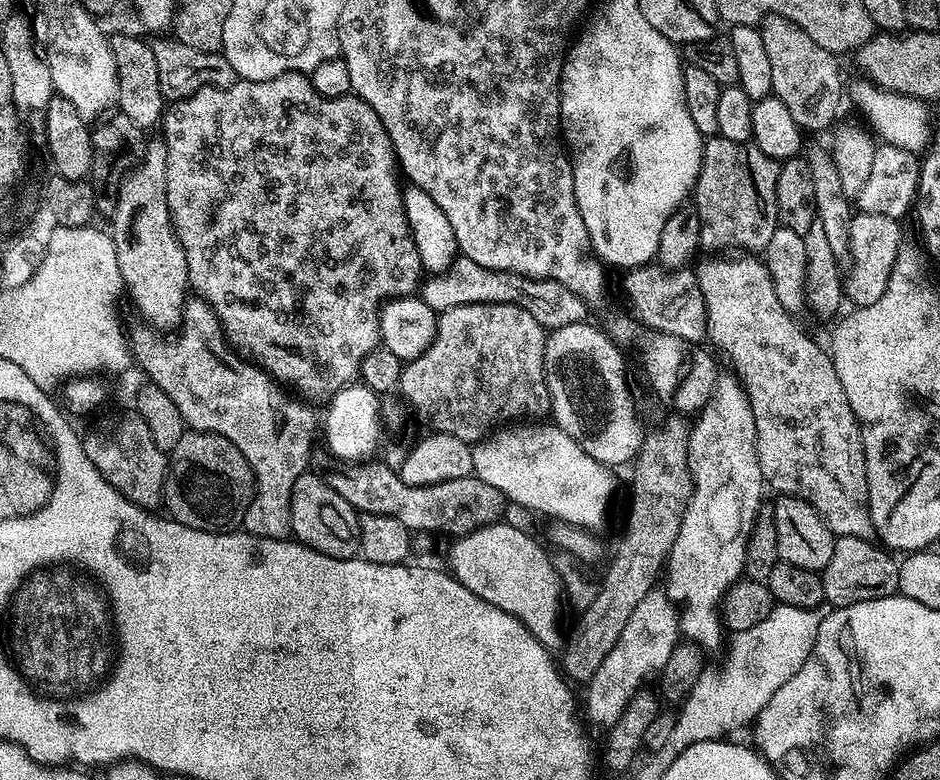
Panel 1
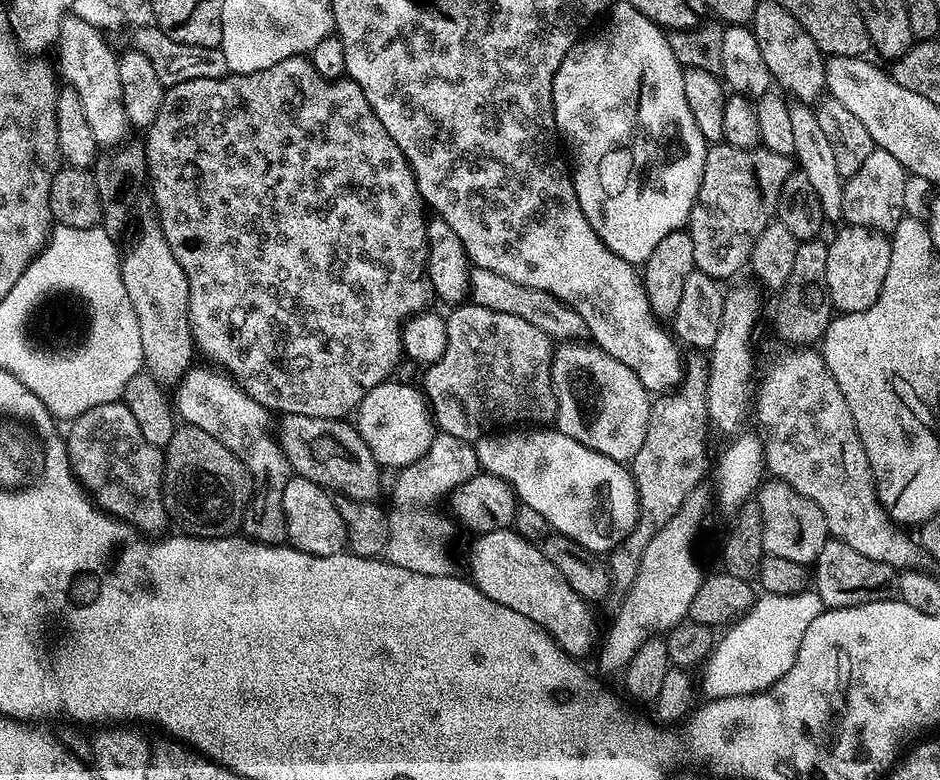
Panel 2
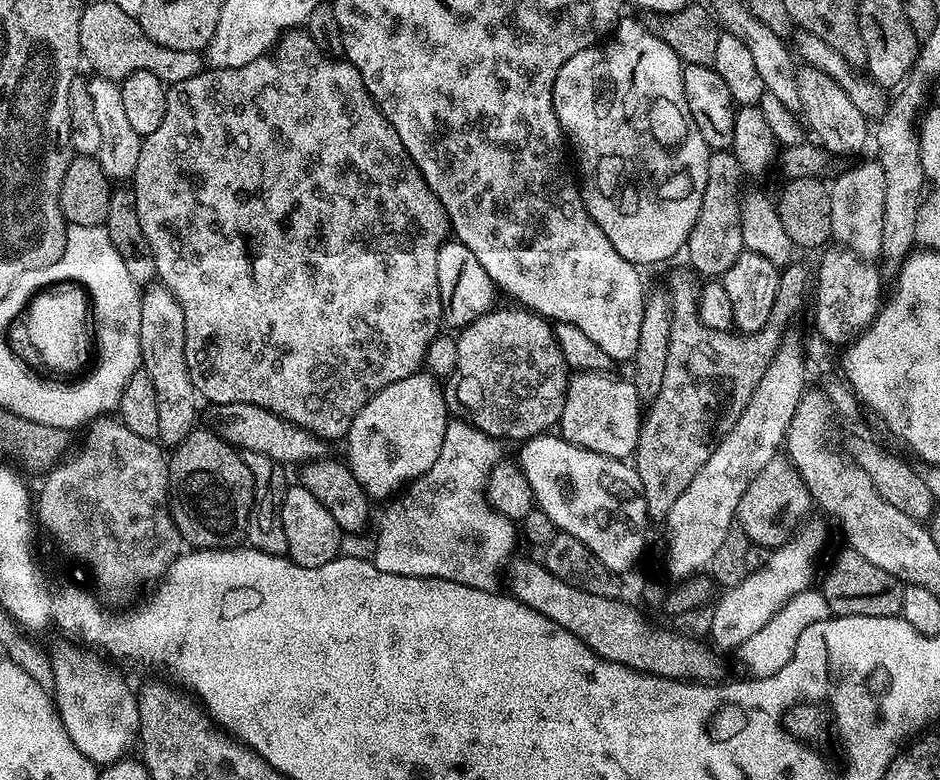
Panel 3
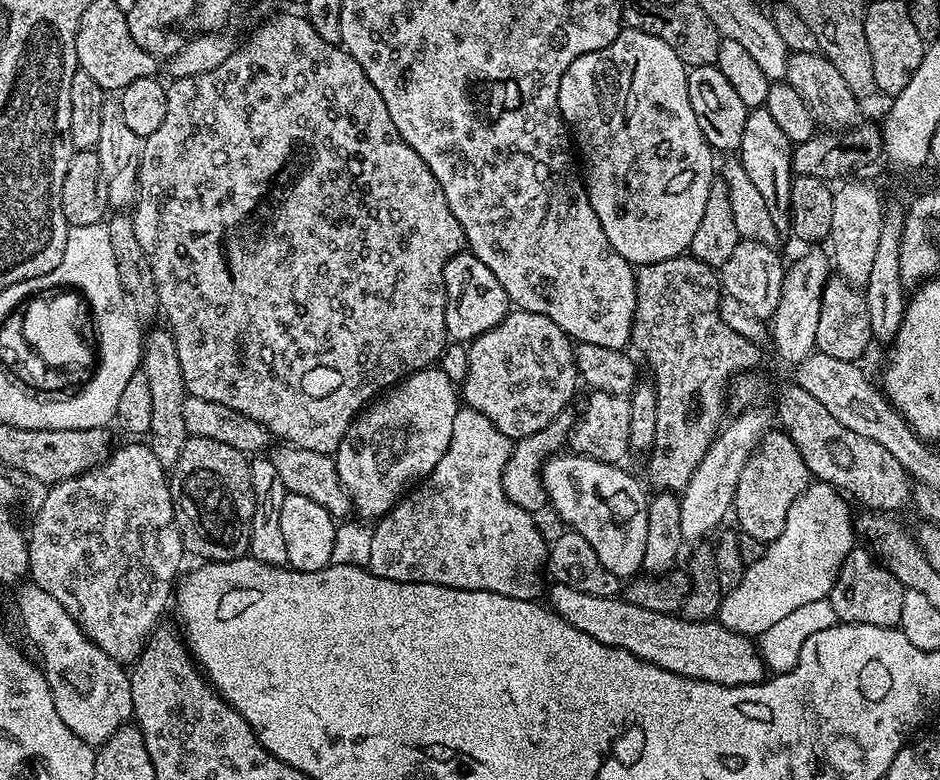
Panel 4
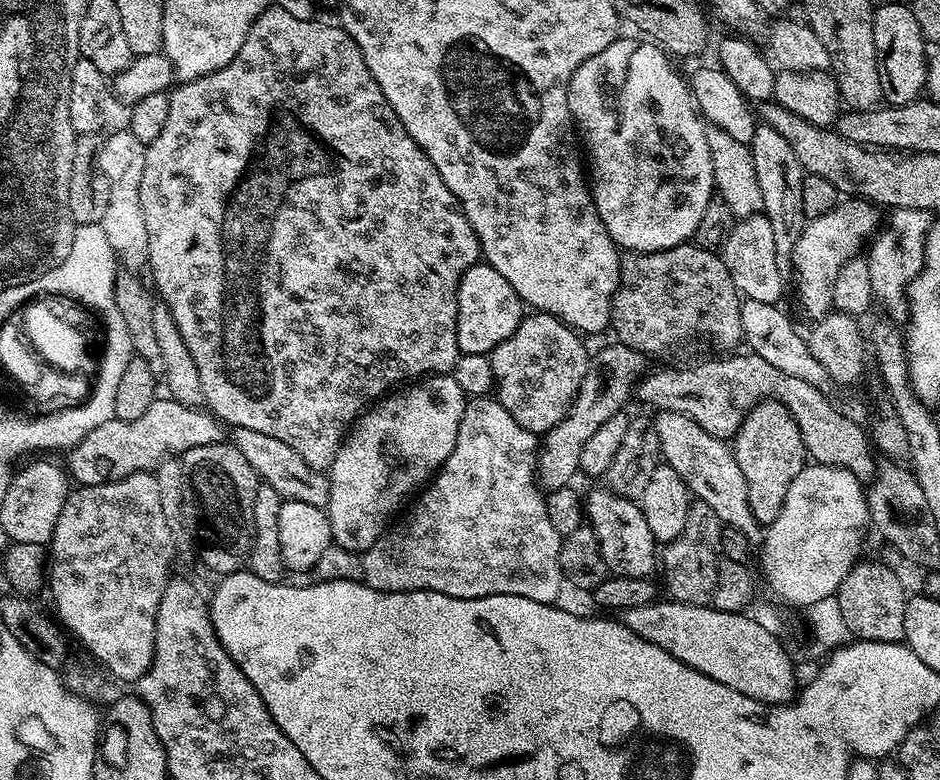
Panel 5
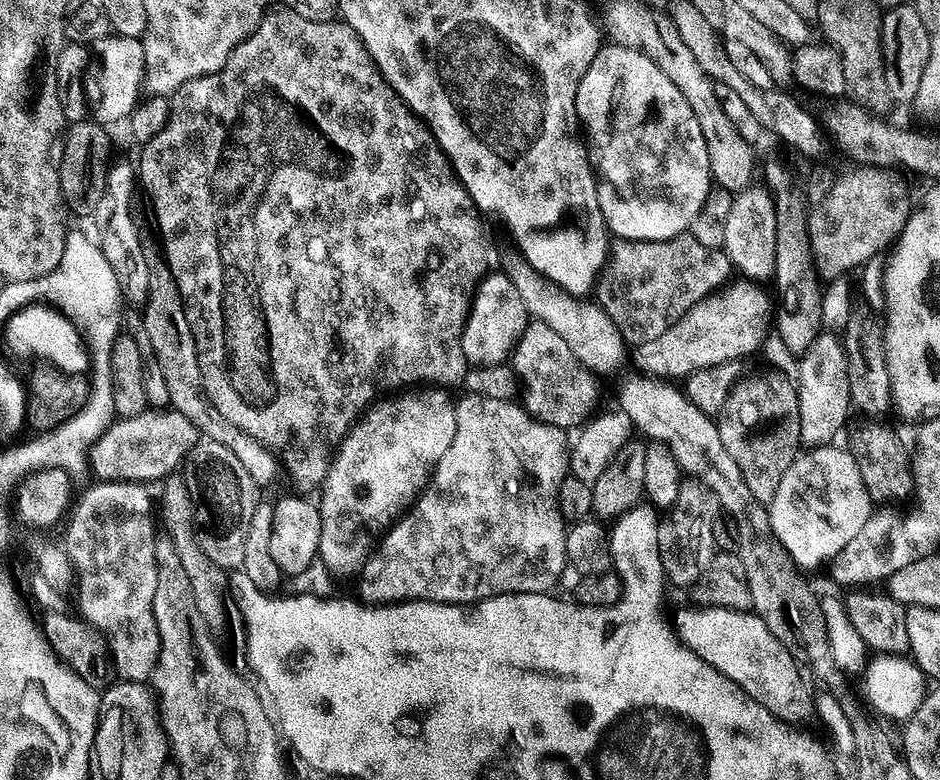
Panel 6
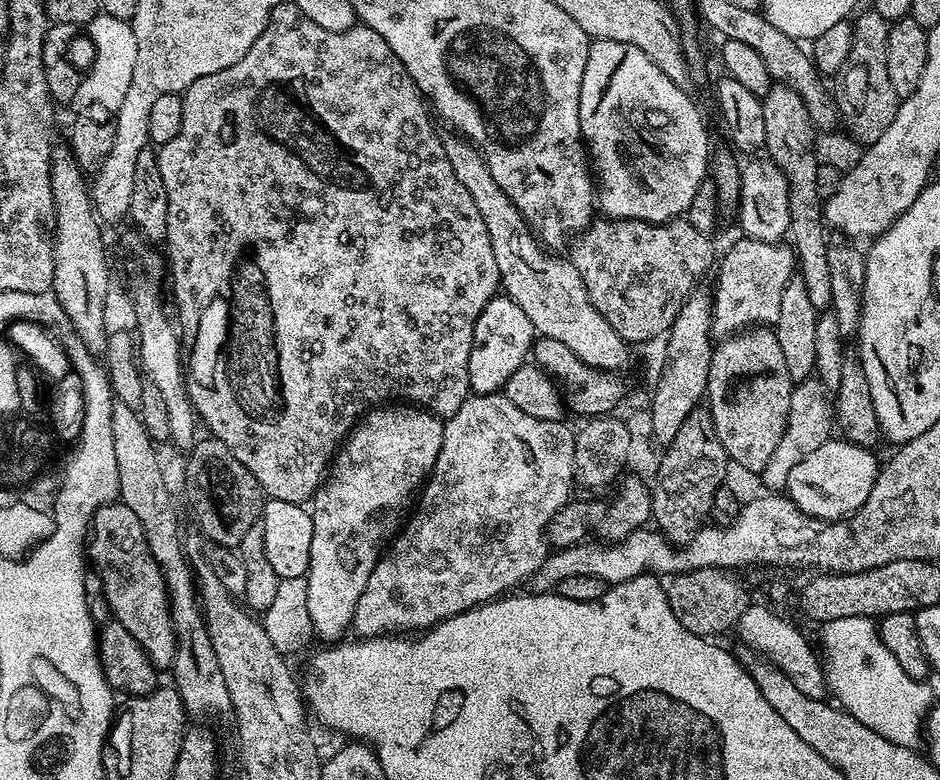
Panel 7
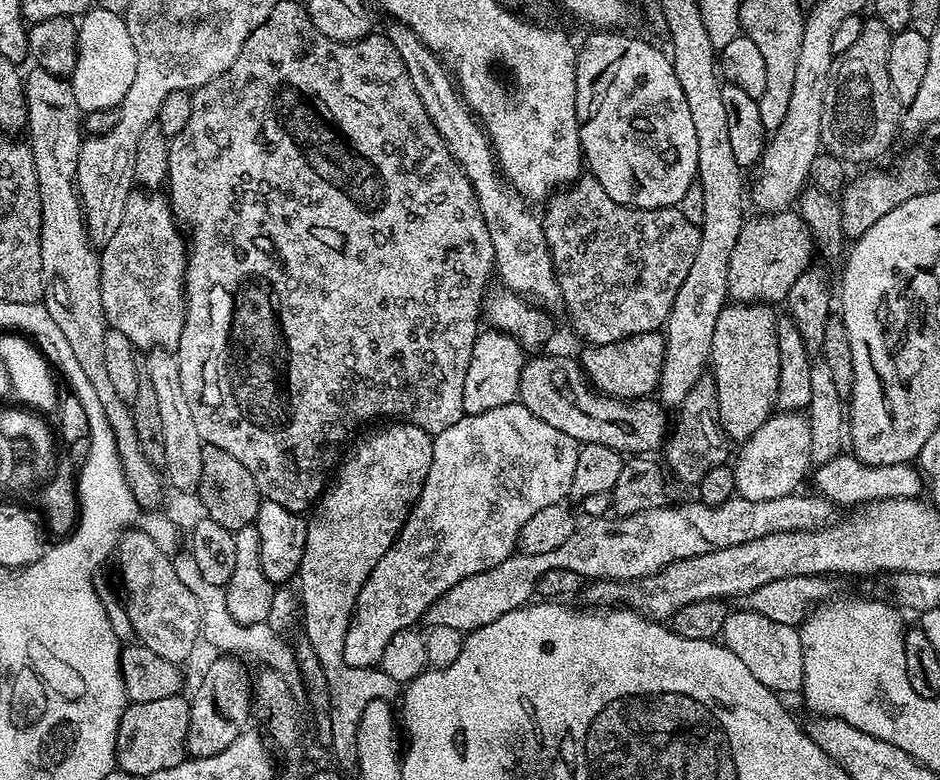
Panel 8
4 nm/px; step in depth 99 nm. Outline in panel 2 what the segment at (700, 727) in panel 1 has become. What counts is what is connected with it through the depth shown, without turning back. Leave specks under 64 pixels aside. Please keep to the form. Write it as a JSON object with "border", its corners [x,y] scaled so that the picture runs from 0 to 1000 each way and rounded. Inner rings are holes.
{"border":[[[856,756],[847,762],[813,762],[801,773],[800,778],[796,781],[789,790],[786,791],[773,806],[774,812],[770,817],[765,817],[764,824],[759,829],[757,840],[753,842],[751,850],[748,853],[747,860],[749,860],[749,885],[747,879],[747,887],[750,894],[763,897],[764,895],[777,895],[778,892],[797,892],[803,887],[815,887],[820,882],[823,874],[828,874],[836,864],[836,859],[840,859],[840,854],[845,854],[847,847],[847,840],[849,838],[849,828],[853,823],[853,813],[857,813],[857,808],[862,808],[862,797],[866,797],[866,792],[870,792],[870,787],[878,783],[876,772],[872,769],[871,762],[866,756]]]}

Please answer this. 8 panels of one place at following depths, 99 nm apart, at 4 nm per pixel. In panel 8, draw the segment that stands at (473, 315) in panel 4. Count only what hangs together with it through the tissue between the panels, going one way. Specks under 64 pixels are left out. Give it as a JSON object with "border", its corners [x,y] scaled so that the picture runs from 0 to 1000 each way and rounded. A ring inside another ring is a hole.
{"border":[[[512,424],[500,454],[500,469],[496,469],[496,495],[491,495],[491,521],[495,533],[513,531],[530,521],[546,517],[553,505],[553,481],[560,460],[553,437],[539,426]]]}

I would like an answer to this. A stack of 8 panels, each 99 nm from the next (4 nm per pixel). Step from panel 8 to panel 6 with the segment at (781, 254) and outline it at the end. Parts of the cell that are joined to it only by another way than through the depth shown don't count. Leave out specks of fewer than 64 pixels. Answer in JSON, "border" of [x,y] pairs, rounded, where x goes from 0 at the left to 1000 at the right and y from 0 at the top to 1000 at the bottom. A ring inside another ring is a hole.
{"border":[[[783,358],[734,392],[734,397],[730,397],[730,403],[704,423],[700,433],[691,433],[691,438],[676,442],[677,464],[682,471],[680,473],[695,483],[730,485],[745,472],[787,464],[790,456],[802,455],[812,444],[813,435],[819,431],[823,385],[818,371],[816,374],[803,358]]]}

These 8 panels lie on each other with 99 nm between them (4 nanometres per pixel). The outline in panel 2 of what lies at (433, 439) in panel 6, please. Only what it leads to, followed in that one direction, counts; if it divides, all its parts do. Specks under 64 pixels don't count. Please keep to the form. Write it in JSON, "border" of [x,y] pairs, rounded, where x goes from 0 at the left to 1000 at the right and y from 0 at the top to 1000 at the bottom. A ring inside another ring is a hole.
{"border":[[[421,485],[398,495],[385,510],[377,529],[377,542],[385,556],[385,567],[394,572],[394,582],[401,596],[424,603],[443,595],[457,577],[462,558],[460,526],[455,522],[455,510],[446,496],[438,492],[424,492]]]}

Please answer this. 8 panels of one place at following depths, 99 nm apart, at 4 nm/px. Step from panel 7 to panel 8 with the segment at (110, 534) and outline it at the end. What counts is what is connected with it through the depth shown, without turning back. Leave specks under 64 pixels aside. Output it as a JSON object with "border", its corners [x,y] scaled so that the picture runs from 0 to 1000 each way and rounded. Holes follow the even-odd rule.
{"border":[[[141,674],[128,686],[123,696],[121,719],[128,732],[128,749],[132,753],[132,779],[136,783],[136,800],[145,809],[144,819],[164,833],[178,849],[195,853],[207,821],[212,815],[211,773],[185,733],[183,713],[170,704],[171,694]]]}

